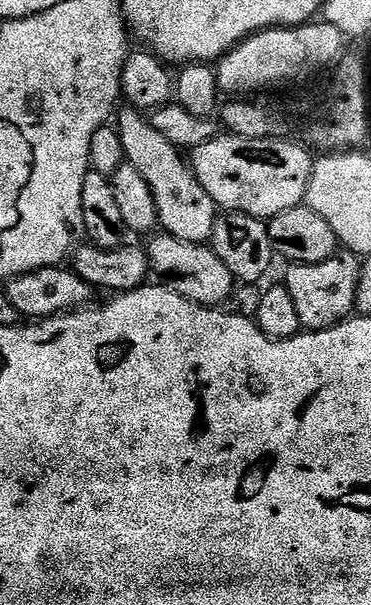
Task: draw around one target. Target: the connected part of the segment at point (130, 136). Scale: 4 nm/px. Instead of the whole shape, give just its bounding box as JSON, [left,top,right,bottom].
[116,105,220,244]

